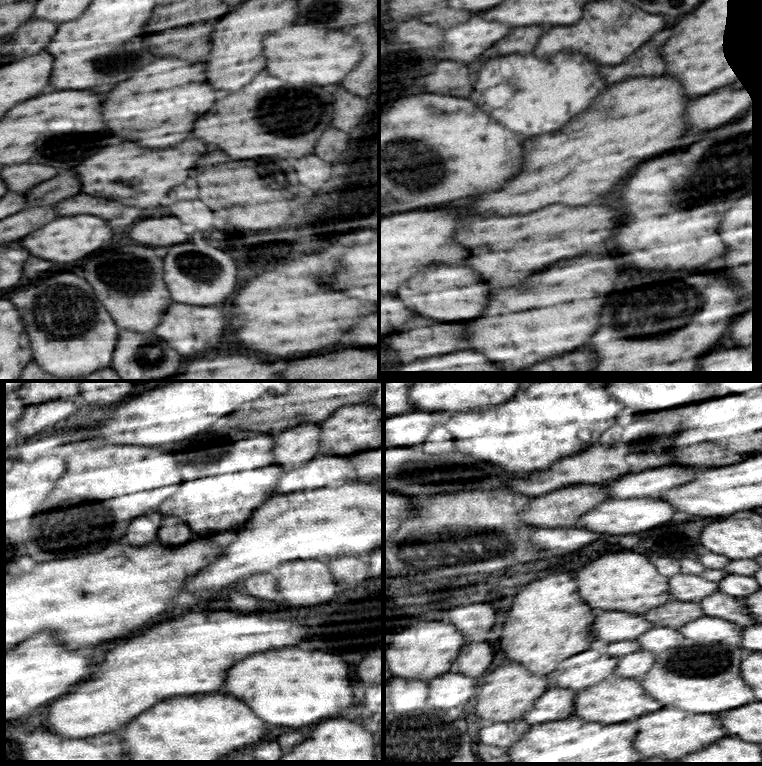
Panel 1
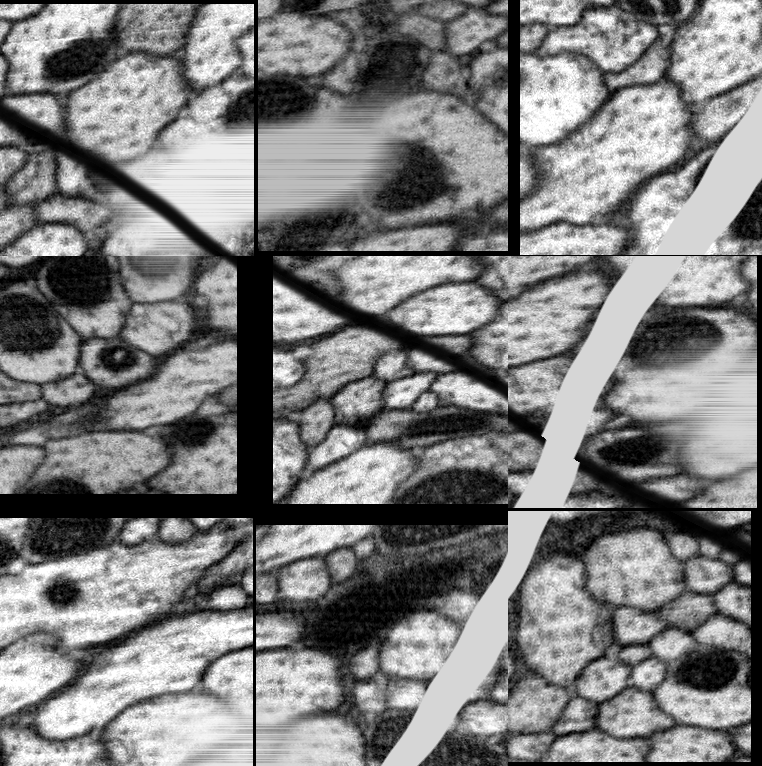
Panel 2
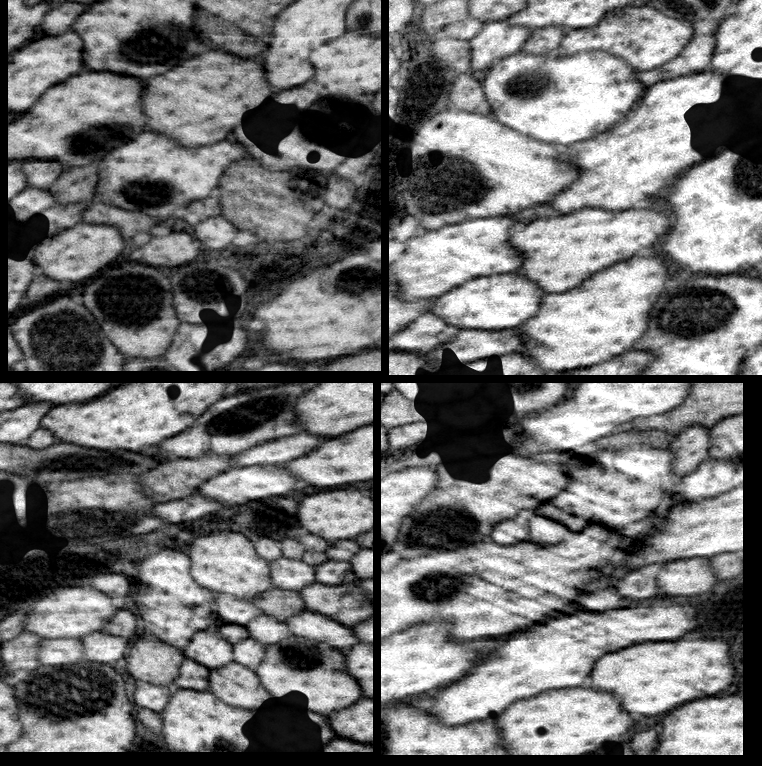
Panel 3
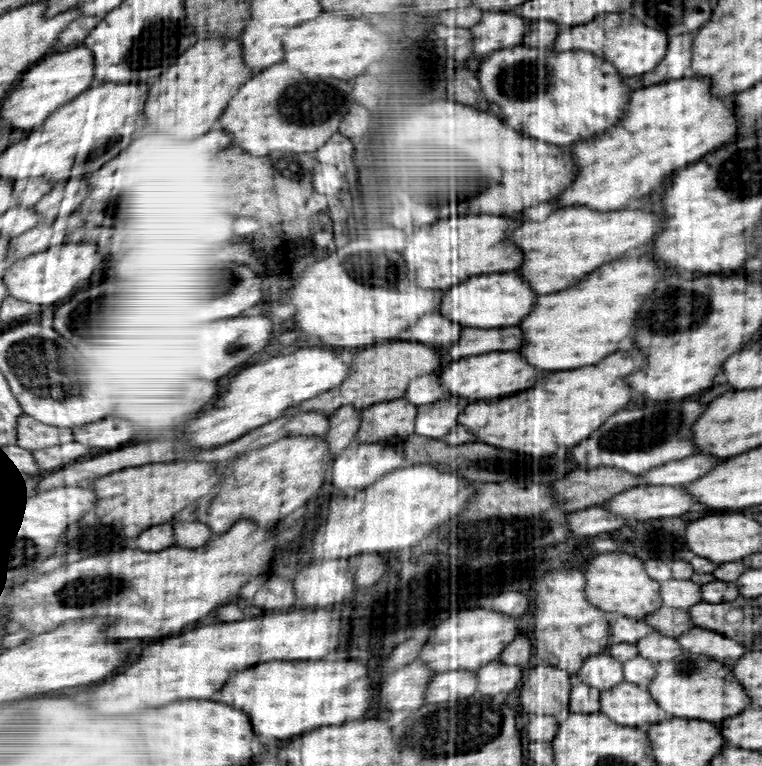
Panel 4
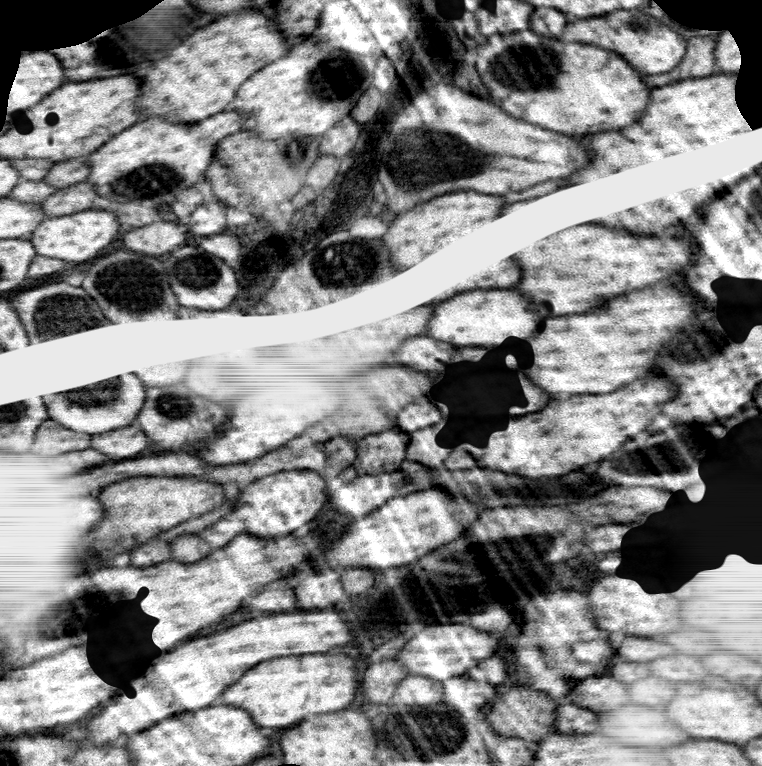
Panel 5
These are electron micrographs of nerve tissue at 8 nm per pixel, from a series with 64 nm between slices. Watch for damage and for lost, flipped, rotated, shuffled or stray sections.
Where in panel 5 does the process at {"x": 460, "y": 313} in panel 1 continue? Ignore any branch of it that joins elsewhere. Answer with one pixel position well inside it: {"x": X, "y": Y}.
{"x": 500, "y": 319}

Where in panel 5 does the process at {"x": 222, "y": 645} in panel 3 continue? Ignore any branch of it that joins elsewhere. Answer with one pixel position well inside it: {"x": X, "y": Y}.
{"x": 602, "y": 694}

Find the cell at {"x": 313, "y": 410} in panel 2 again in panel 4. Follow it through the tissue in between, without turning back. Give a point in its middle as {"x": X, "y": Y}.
{"x": 344, "y": 425}

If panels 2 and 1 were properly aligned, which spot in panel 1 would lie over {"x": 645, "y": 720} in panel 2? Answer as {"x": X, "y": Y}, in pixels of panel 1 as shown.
{"x": 639, "y": 704}

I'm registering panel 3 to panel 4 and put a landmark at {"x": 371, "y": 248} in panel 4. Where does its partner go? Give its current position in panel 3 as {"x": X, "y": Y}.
{"x": 370, "y": 260}

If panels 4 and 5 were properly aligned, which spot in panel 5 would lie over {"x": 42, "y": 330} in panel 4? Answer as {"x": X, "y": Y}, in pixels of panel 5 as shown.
{"x": 69, "y": 287}

